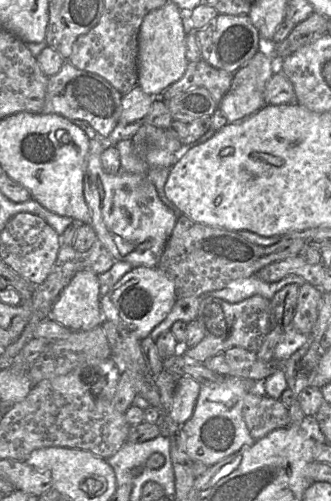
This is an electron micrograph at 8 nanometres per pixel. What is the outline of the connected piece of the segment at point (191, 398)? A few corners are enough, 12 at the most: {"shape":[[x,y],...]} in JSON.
{"shape":[[190,376],[178,377],[170,417],[188,421],[201,389]]}

